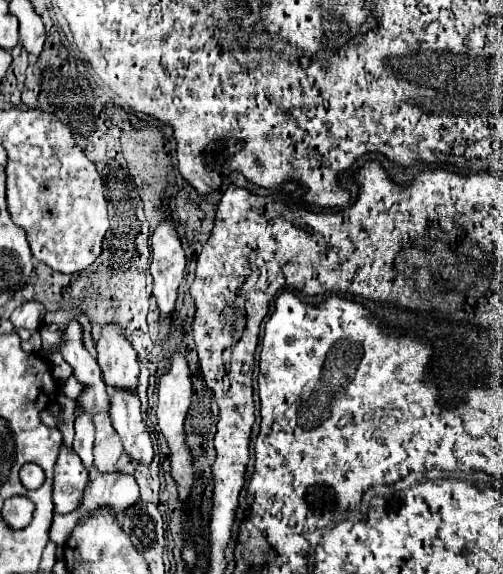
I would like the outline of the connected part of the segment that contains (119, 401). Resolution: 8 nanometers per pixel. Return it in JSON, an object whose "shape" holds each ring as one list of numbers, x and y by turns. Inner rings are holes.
{"shape":[[114,389,114,395,110,397,110,419,116,433,120,435,124,453,130,457,132,465,148,467,154,459,154,451,150,433,142,423,138,397,134,393]]}

